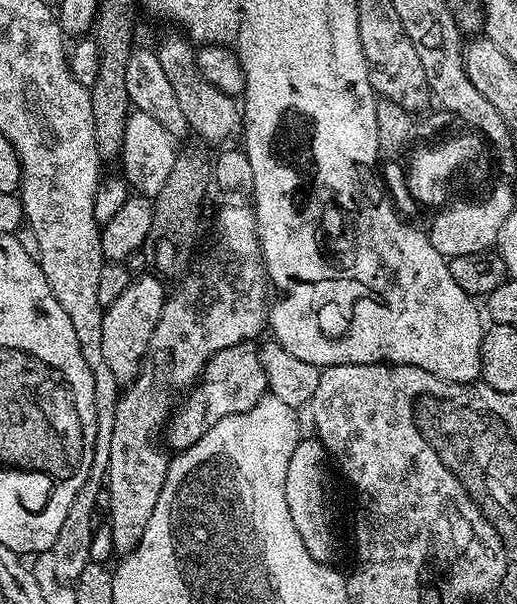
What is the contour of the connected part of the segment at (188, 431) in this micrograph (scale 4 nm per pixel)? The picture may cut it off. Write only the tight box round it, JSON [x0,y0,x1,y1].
[163,340,268,450]

